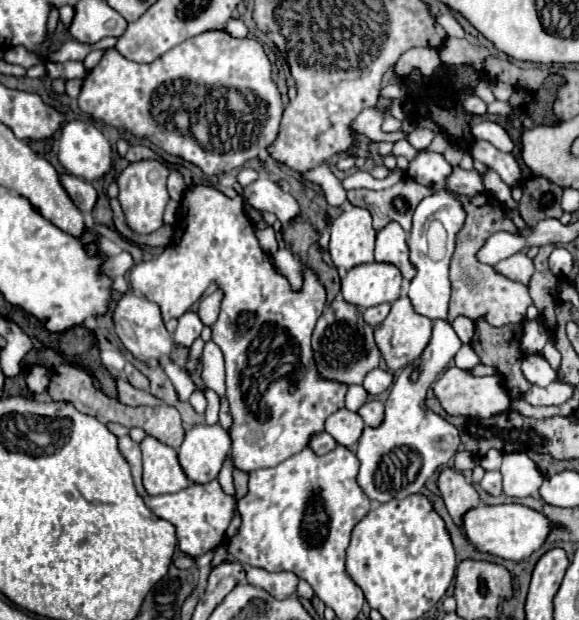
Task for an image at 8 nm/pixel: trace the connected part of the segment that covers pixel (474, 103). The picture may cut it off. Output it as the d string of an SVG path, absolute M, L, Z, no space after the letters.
M468 97L466 101L464 101L464 109L468 111L468 113L472 113L472 115L484 115L486 113L486 103L480 99L480 97Z

